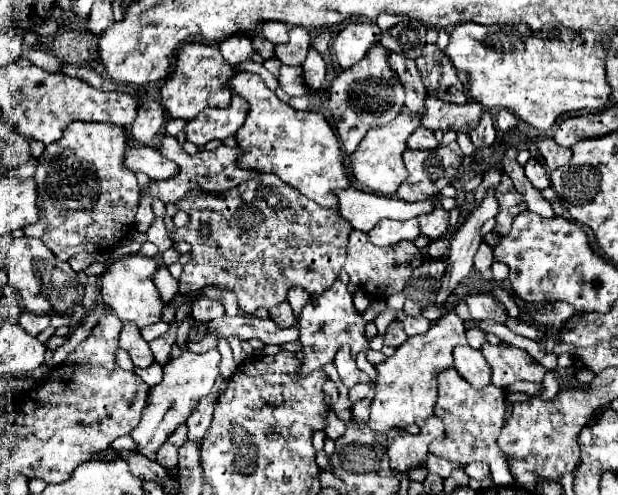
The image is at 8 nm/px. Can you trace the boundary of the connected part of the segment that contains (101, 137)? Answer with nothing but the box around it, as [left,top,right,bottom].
[23,122,139,262]

